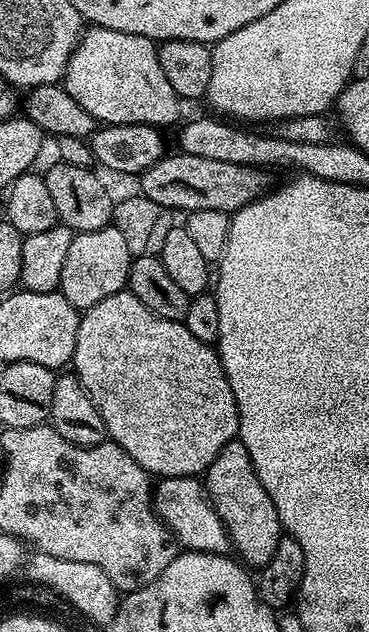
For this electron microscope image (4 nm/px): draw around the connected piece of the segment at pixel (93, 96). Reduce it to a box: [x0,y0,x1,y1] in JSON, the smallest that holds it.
[62,27,182,130]

